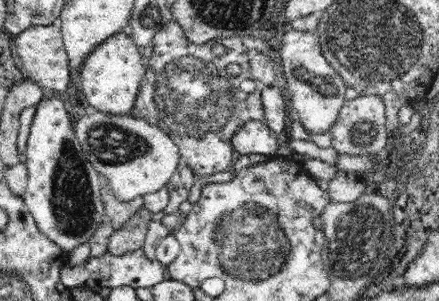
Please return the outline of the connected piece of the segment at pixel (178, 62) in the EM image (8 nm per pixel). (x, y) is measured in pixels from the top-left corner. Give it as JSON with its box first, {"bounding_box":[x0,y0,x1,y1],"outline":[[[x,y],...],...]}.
{"bounding_box":[131,20,265,214],"outline":[[[175,20],[168,22],[152,38],[153,53],[146,58],[146,75],[141,81],[139,94],[131,116],[145,120],[148,124],[159,127],[168,134],[180,148],[180,161],[177,170],[166,184],[169,191],[168,205],[163,209],[165,214],[173,214],[179,210],[182,202],[187,200],[193,184],[203,176],[213,176],[217,172],[231,169],[233,146],[232,136],[239,127],[251,120],[264,121],[265,112],[262,99],[263,86],[250,74],[250,57],[252,55],[242,41],[241,36],[220,38],[214,42],[224,46],[224,54],[213,54],[213,42],[202,45],[191,42],[181,25]]]}

